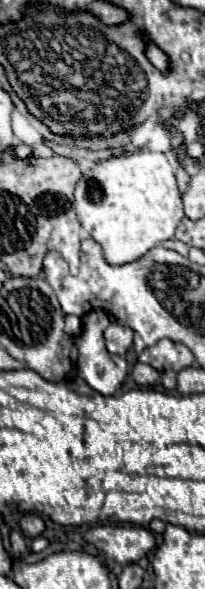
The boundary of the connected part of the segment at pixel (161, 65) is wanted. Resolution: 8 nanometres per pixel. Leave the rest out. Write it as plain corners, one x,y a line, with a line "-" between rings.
149,44
147,46
147,58
153,62
153,66
155,68
159,68
159,70
167,70
167,66
169,66
169,58
155,46
155,44

